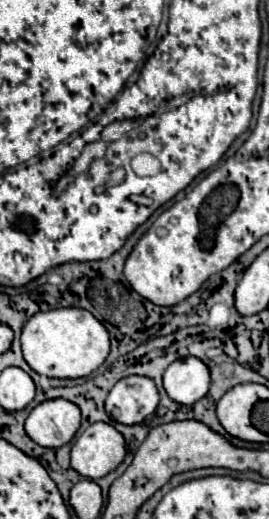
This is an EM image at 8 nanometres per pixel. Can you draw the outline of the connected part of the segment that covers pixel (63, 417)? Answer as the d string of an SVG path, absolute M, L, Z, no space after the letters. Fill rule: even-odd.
M66 399L36 405L26 419L26 435L40 447L58 449L66 445L80 427L80 409Z

